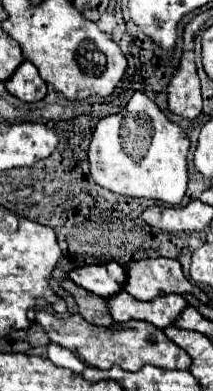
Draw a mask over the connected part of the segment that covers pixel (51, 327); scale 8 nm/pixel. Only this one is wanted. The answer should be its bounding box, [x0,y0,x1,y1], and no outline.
[37,310,191,372]

